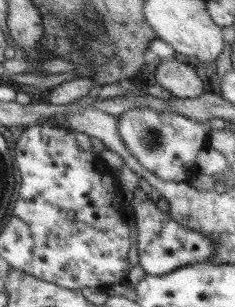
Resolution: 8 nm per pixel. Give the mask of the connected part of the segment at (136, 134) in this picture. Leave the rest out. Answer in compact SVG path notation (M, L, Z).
M134 107L121 113L117 129L131 155L145 169L165 181L191 182L200 174L197 163L199 152L208 145L212 129L173 111L153 111L148 107Z

